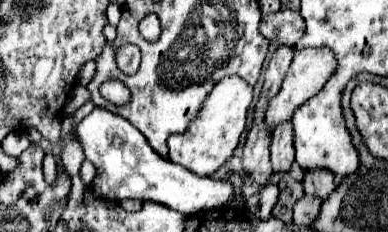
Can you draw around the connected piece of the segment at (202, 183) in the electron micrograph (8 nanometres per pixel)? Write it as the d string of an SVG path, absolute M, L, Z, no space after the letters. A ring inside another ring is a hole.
M95 107L77 125L77 137L83 145L85 157L97 167L97 177L91 183L97 197L109 201L121 201L121 199L155 201L185 215L229 207L237 197L229 181L197 177L185 167L159 157L149 147L149 143L145 141L145 137L137 127L133 127L129 121L125 121L119 115L109 113L103 107Z

